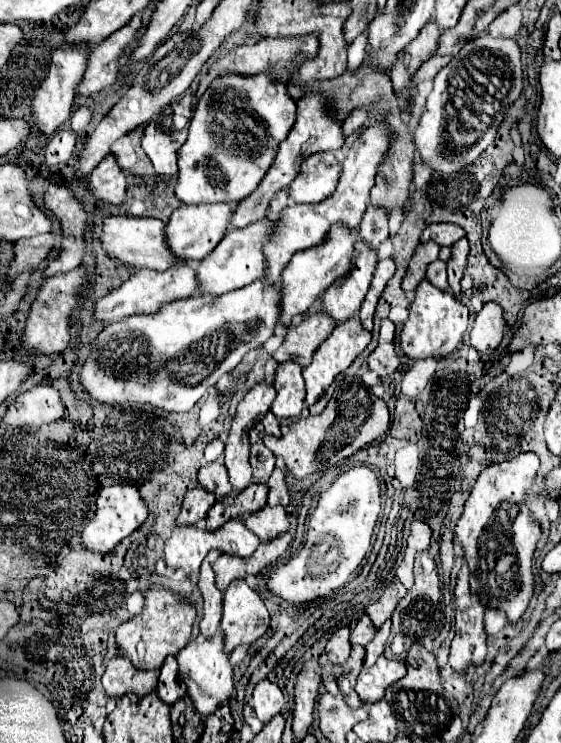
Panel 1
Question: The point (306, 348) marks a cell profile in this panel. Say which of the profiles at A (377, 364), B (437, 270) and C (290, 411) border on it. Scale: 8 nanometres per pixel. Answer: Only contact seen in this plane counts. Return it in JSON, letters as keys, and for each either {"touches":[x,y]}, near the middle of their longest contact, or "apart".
{"A":"apart","B":"apart","C":{"touches":[294,361]}}

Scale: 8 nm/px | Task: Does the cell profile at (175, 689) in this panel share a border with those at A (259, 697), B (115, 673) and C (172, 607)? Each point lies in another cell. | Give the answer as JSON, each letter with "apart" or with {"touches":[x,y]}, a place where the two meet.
{"A":"apart","B":{"touches":[157,681]},"C":{"touches":[165,659]}}

